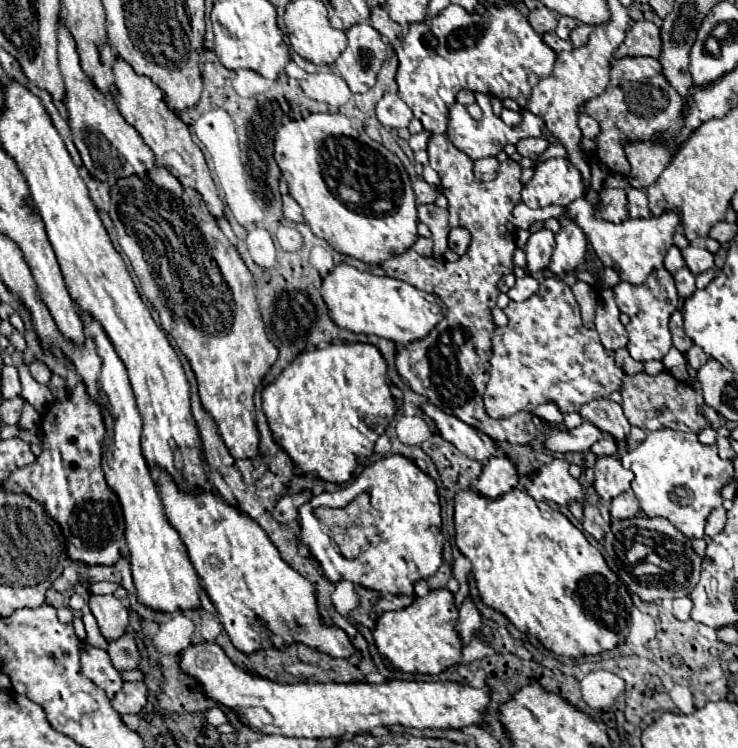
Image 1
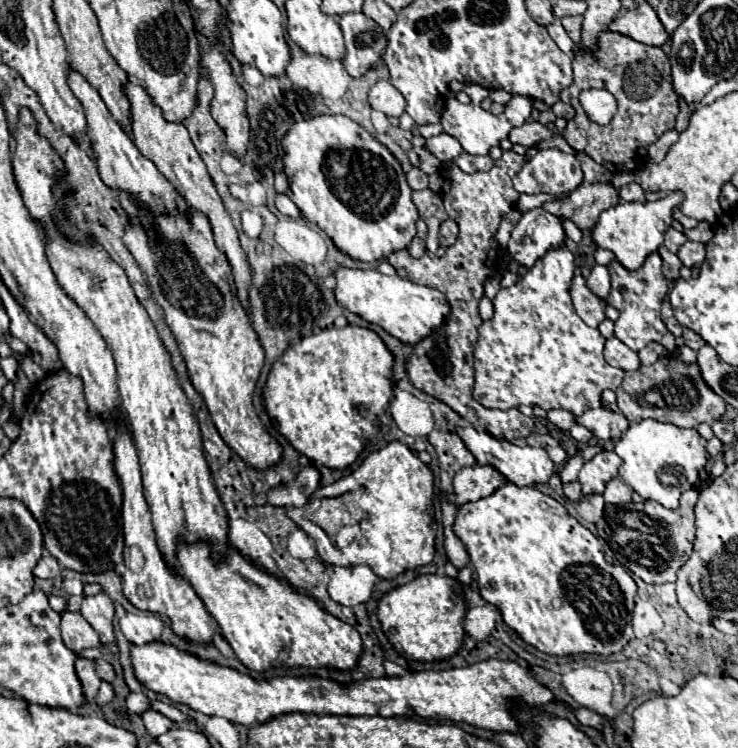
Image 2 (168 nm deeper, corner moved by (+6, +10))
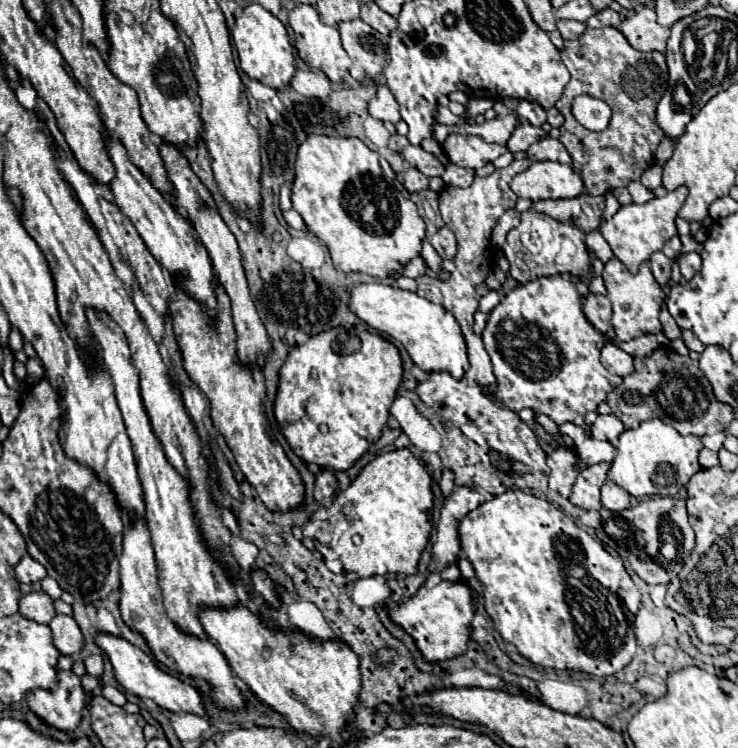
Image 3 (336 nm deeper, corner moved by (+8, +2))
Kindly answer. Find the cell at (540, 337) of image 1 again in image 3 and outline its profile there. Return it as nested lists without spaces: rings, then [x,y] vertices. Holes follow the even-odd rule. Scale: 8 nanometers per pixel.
[[[562,276],[538,278],[526,286],[522,284],[510,290],[488,314],[482,340],[498,380],[498,398],[514,412],[520,412],[522,408],[534,408],[536,412],[550,416],[556,424],[572,422],[584,426],[586,412],[596,410],[596,406],[606,400],[608,392],[622,384],[620,376],[610,374],[600,364],[600,350],[606,342],[604,334],[596,332],[596,328],[588,324],[582,312],[582,296],[578,294],[576,286]]]

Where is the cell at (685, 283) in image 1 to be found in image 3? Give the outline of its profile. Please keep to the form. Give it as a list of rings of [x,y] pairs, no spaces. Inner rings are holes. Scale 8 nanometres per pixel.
[[[654,252],[654,254],[650,256],[652,274],[654,274],[654,278],[658,280],[660,286],[664,286],[664,284],[670,282],[670,264],[672,264],[672,262],[670,262],[662,252]]]

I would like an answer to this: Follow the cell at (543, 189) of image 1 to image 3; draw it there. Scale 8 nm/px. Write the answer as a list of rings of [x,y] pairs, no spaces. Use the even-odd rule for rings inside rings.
[[[546,160],[534,162],[528,170],[516,174],[510,188],[518,198],[536,202],[544,198],[576,198],[584,192],[584,182],[572,166]]]

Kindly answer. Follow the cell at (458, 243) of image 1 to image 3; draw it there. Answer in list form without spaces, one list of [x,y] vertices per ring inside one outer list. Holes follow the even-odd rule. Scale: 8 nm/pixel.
[[[446,226],[440,228],[436,234],[428,236],[428,240],[442,258],[454,258],[456,256],[456,238]]]

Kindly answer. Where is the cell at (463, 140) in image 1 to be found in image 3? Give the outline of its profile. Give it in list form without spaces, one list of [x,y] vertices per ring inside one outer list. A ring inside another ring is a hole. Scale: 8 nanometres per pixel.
[[[450,134],[446,142],[442,144],[442,150],[446,158],[456,164],[456,166],[466,166],[466,168],[480,168],[492,160],[496,160],[500,154],[506,152],[506,146],[498,144],[488,144],[478,136],[460,136],[460,134]]]

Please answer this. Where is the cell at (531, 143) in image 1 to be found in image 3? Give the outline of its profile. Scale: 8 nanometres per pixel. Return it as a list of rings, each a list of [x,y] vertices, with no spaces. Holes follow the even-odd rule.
[[[520,120],[506,146],[508,146],[508,150],[514,154],[514,152],[520,152],[520,150],[528,150],[530,144],[534,144],[534,142],[546,138],[546,136],[548,136],[548,134],[546,134],[540,126],[532,126],[530,122]]]

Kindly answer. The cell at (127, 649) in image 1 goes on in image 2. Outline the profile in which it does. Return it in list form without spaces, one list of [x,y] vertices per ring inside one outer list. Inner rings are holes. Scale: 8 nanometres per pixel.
[[[62,612],[62,640],[64,644],[72,650],[72,652],[80,652],[84,648],[98,648],[100,636],[96,634],[96,630],[82,618],[82,614],[76,612]]]

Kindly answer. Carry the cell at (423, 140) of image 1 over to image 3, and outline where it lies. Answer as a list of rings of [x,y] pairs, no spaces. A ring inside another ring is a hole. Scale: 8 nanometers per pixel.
[[[496,102],[494,106],[496,112],[502,112],[500,118],[494,120],[486,120],[484,124],[476,124],[476,122],[466,122],[466,124],[452,124],[452,126],[444,126],[444,124],[436,124],[432,136],[442,144],[446,140],[448,134],[474,134],[484,138],[486,142],[494,142],[494,144],[506,144],[510,134],[516,128],[516,112],[508,110],[504,104]]]

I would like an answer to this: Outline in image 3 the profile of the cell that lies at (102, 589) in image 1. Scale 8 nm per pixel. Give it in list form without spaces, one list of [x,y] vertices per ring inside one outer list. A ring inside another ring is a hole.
[[[47,576],[41,580],[42,590],[46,592],[53,600],[60,599],[63,590],[60,588],[59,584],[53,579]]]

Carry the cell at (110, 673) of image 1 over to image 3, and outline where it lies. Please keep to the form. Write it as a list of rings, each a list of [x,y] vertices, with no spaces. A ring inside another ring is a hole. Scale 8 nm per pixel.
[[[58,672],[56,688],[28,692],[30,710],[50,728],[72,732],[78,728],[84,712],[86,692],[80,684],[80,678],[74,672]]]

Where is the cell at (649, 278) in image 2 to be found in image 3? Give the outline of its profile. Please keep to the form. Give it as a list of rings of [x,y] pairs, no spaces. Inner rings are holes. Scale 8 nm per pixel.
[[[610,258],[604,264],[602,278],[604,278],[604,284],[608,288],[606,296],[612,302],[612,310],[614,310],[612,326],[614,326],[618,340],[632,340],[632,338],[638,338],[644,334],[662,332],[658,314],[660,314],[660,308],[664,304],[664,292],[650,272],[650,262],[644,262],[636,274],[630,274],[618,258]]]

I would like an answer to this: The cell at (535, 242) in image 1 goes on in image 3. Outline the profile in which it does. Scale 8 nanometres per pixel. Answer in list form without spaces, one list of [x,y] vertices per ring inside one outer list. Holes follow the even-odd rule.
[[[522,212],[520,224],[512,228],[506,236],[506,244],[502,246],[506,260],[510,262],[510,276],[526,284],[530,280],[540,276],[554,276],[554,274],[570,274],[570,276],[586,276],[590,272],[590,254],[584,244],[584,232],[572,224],[558,222],[546,214],[540,212]],[[518,252],[520,252],[520,264],[518,266]]]

